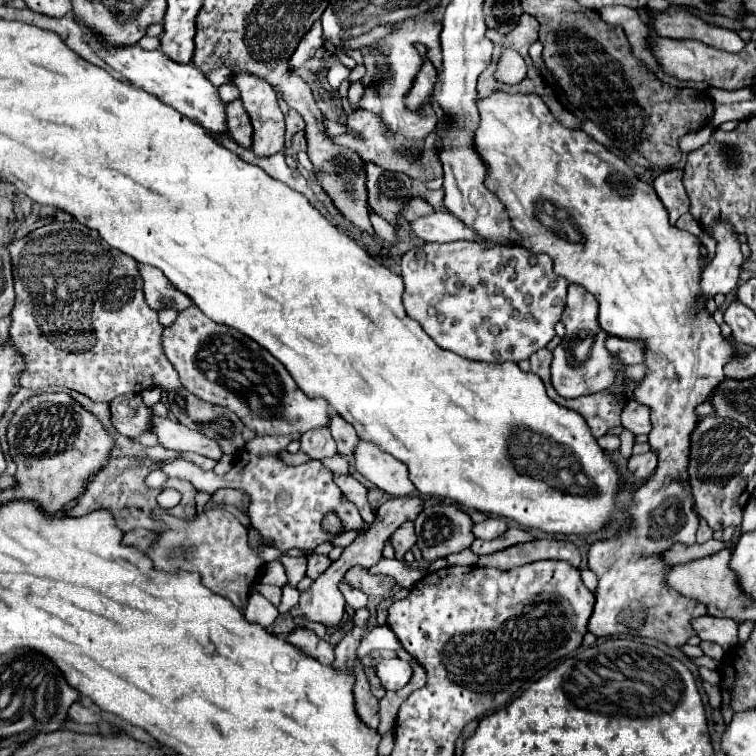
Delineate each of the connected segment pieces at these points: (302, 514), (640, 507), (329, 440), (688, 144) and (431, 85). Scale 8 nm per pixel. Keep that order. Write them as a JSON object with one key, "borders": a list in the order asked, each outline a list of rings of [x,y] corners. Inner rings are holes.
{"borders":[[[[287,435],[281,437],[255,437],[247,443],[245,451],[237,455],[237,461],[233,469],[219,477],[213,471],[203,471],[195,463],[183,459],[183,457],[171,457],[167,463],[161,465],[161,471],[169,477],[179,477],[189,483],[193,483],[195,489],[215,493],[217,489],[241,489],[251,495],[251,507],[249,517],[257,531],[261,531],[263,537],[273,539],[273,545],[287,551],[291,547],[297,549],[315,549],[321,543],[327,543],[333,539],[331,533],[325,533],[321,527],[321,519],[327,511],[335,511],[345,531],[349,529],[361,529],[363,519],[357,511],[357,507],[351,501],[341,499],[341,489],[333,483],[333,473],[321,465],[321,461],[309,461],[299,467],[285,465],[275,453],[283,451],[289,443]]],[[[499,91],[487,99],[479,99],[477,105],[481,123],[475,131],[475,147],[481,159],[489,165],[485,183],[487,189],[493,191],[505,205],[519,235],[519,245],[535,253],[551,255],[557,275],[563,275],[569,283],[585,287],[597,297],[597,321],[605,333],[621,339],[635,339],[645,345],[647,375],[633,389],[633,399],[651,411],[653,429],[649,433],[649,445],[651,451],[657,451],[659,465],[655,473],[635,491],[633,503],[623,509],[627,513],[625,529],[613,539],[593,543],[589,549],[589,569],[599,577],[599,589],[595,593],[597,603],[589,619],[589,631],[597,637],[627,631],[627,635],[649,637],[671,647],[679,647],[695,635],[691,619],[697,619],[707,611],[703,603],[685,599],[667,587],[665,575],[669,565],[665,565],[663,553],[675,543],[695,543],[699,519],[693,513],[693,495],[687,473],[689,435],[693,433],[693,427],[697,427],[699,419],[695,407],[709,401],[715,387],[725,379],[725,363],[743,355],[721,335],[719,325],[709,315],[707,307],[699,305],[701,239],[671,227],[667,211],[655,189],[641,181],[621,157],[599,145],[585,131],[563,127],[539,95],[509,95]]],[[[319,427],[313,431],[307,431],[301,437],[301,449],[311,457],[311,459],[325,459],[337,455],[337,447],[333,443],[333,437],[329,435],[327,427]]],[[[705,125],[699,131],[689,133],[683,136],[679,141],[679,147],[682,153],[689,153],[695,149],[701,147],[709,141],[712,135],[713,129],[709,125]]],[[[427,61],[427,63],[421,67],[421,71],[419,71],[413,89],[411,89],[409,95],[405,97],[407,107],[411,107],[413,111],[419,111],[421,103],[423,103],[427,97],[431,97],[431,95],[437,91],[437,87],[439,87],[437,69]]]]}

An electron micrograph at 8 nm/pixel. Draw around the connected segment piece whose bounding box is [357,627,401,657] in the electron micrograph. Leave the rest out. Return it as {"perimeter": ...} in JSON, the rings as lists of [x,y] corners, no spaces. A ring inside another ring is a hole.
{"perimeter":[[[375,627],[373,631],[369,631],[363,641],[361,641],[361,647],[359,647],[359,657],[371,653],[371,649],[401,649],[401,643],[399,639],[395,637],[395,633],[389,629],[389,627]],[[389,641],[389,645],[387,645]]]}

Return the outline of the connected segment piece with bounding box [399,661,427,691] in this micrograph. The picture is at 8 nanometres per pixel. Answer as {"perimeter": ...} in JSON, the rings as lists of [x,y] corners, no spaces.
{"perimeter":[[[411,661],[411,667],[413,667],[413,677],[411,677],[411,681],[409,681],[403,689],[399,689],[399,691],[415,691],[415,689],[421,689],[421,687],[425,685],[425,681],[427,681],[425,669],[423,669],[419,663],[415,663],[415,661]]]}

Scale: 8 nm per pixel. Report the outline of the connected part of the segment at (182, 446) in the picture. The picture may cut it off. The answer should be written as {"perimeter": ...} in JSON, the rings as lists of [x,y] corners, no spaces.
{"perimeter":[[[153,417],[151,433],[157,435],[159,445],[165,449],[191,451],[191,453],[211,457],[215,461],[223,455],[219,445],[213,439],[209,439],[197,431],[191,431],[185,425],[181,425],[179,421],[173,421],[169,417]]]}

